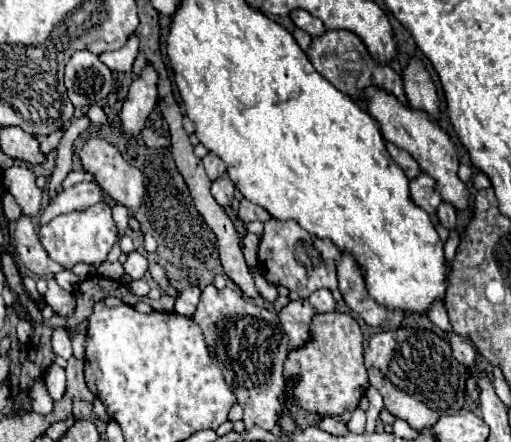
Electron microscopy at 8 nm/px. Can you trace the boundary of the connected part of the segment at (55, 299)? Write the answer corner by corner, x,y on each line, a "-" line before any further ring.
54,278
48,280
48,292
46,292
44,300
46,300
46,304
52,306
54,312
60,314
60,316
70,316
70,314
74,312
74,306
76,306
76,304
74,304
74,302
76,302
76,300
74,300
74,294
62,290

